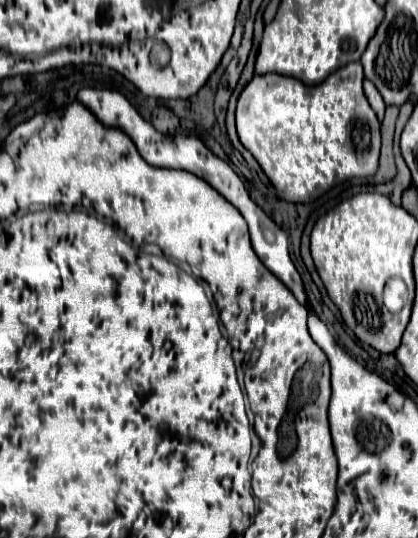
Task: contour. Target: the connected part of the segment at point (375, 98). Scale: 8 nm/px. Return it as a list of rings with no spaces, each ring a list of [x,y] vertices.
[[[369,79],[363,81],[363,89],[365,89],[365,95],[367,95],[369,105],[373,107],[373,111],[375,111],[379,121],[382,122],[387,106],[381,97],[381,94],[375,89],[375,85],[373,85]]]

